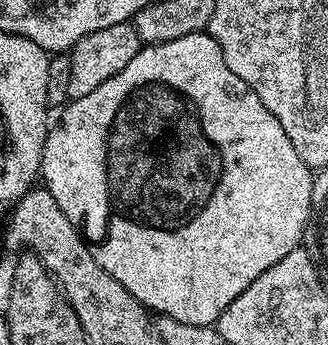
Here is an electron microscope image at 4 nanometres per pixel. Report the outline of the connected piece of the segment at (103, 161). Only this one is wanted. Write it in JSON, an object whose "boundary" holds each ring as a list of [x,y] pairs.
{"boundary":[[[206,31],[189,33],[189,37],[177,37],[177,41],[165,41],[140,46],[137,57],[121,69],[105,85],[97,85],[93,93],[85,93],[81,99],[70,100],[62,108],[59,120],[54,120],[48,130],[45,141],[45,153],[41,168],[41,183],[49,193],[53,193],[53,201],[61,205],[61,213],[73,221],[73,225],[83,234],[87,247],[93,253],[93,261],[113,277],[113,281],[121,281],[129,293],[139,303],[147,308],[148,312],[156,316],[168,315],[173,321],[185,321],[185,325],[201,325],[209,327],[221,317],[221,313],[269,265],[277,265],[285,253],[303,242],[303,232],[307,230],[311,218],[311,181],[312,168],[301,161],[297,149],[293,149],[293,141],[289,141],[289,133],[281,129],[281,121],[261,105],[261,97],[233,73],[225,65],[225,57],[221,53],[221,45],[213,41],[213,37]]]}

